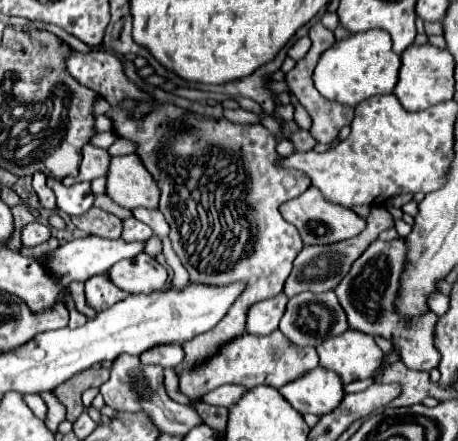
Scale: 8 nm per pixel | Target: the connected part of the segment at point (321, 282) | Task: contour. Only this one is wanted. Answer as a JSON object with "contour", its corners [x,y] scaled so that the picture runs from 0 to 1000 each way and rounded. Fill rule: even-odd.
{"contour":[[[819,465],[810,469],[806,488],[801,488],[801,515],[793,519],[793,528],[766,537],[766,542],[753,542],[745,551],[723,551],[723,556],[675,556],[675,560],[662,560],[662,569],[648,578],[648,587],[640,592],[640,615],[631,624],[631,633],[622,637],[622,655],[618,664],[627,673],[644,673],[662,660],[683,660],[683,664],[705,664],[705,660],[723,660],[731,655],[745,633],[762,619],[771,592],[779,583],[788,583],[788,569],[797,569],[823,537],[832,524],[858,515],[858,492],[854,483],[841,474],[841,465]]]}

